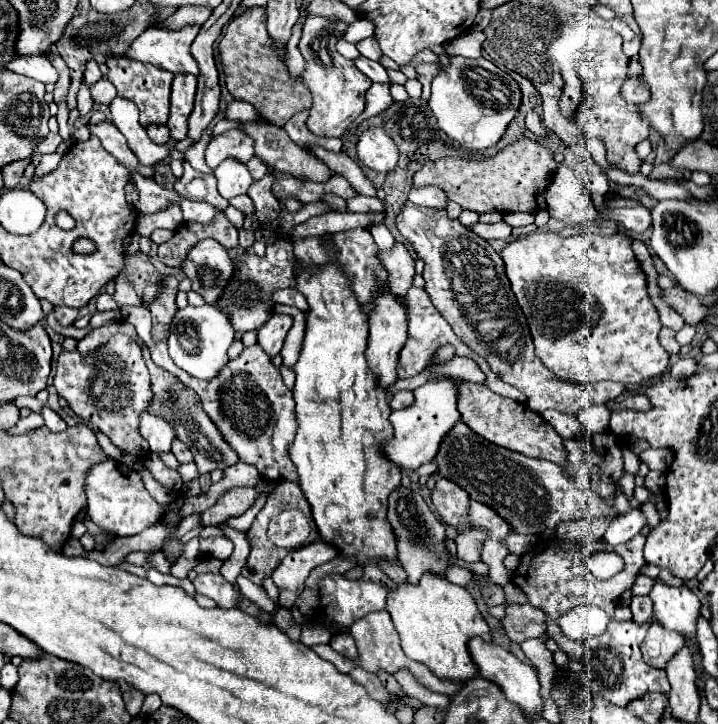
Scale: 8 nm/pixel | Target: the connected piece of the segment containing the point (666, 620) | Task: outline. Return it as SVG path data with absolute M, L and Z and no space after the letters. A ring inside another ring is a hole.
M655 580L651 592L649 592L649 598L653 600L653 612L655 612L655 618L665 626L665 628L671 628L671 630L677 630L685 636L685 640L691 640L693 644L697 644L695 640L695 624L697 624L697 616L699 616L699 608L701 608L701 602L699 598L693 594L693 590L689 590L687 586L667 586L665 582L661 580Z

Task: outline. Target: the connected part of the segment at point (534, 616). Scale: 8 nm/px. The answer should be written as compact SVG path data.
M507 604L507 612L501 622L505 626L507 636L513 642L523 642L527 638L543 636L547 632L545 612L531 604L523 604L523 606Z

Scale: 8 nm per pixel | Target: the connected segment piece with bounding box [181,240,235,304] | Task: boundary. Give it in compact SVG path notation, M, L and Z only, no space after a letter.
M211 240L195 244L181 266L193 282L193 290L199 292L207 304L215 304L219 292L223 292L223 284L227 284L235 270L227 250L213 250Z

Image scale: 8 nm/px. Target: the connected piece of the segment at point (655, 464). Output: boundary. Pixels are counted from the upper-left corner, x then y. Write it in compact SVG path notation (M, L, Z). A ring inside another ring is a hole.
M649 448L639 454L639 458L651 468L665 472L673 464L673 450L671 448Z

